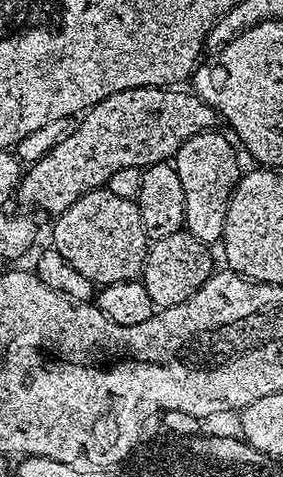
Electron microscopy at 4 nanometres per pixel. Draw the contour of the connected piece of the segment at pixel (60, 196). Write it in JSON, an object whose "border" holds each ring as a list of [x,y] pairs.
{"border":[[[142,86],[105,96],[72,125],[55,148],[26,167],[19,181],[18,201],[32,202],[37,209],[58,216],[89,191],[106,187],[113,172],[121,172],[121,168],[139,170],[174,159],[189,136],[217,126],[212,106],[190,89],[179,89],[183,88]]]}

